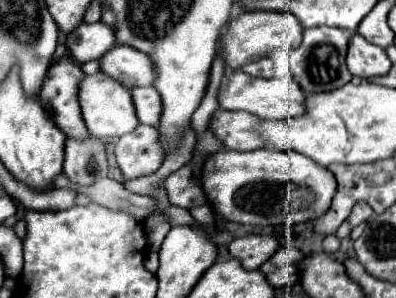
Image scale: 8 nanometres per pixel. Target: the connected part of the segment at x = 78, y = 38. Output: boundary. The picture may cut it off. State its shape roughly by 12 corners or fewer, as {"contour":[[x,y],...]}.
{"contour":[[82,23],[68,35],[78,63],[100,59],[118,41],[106,23]]}

